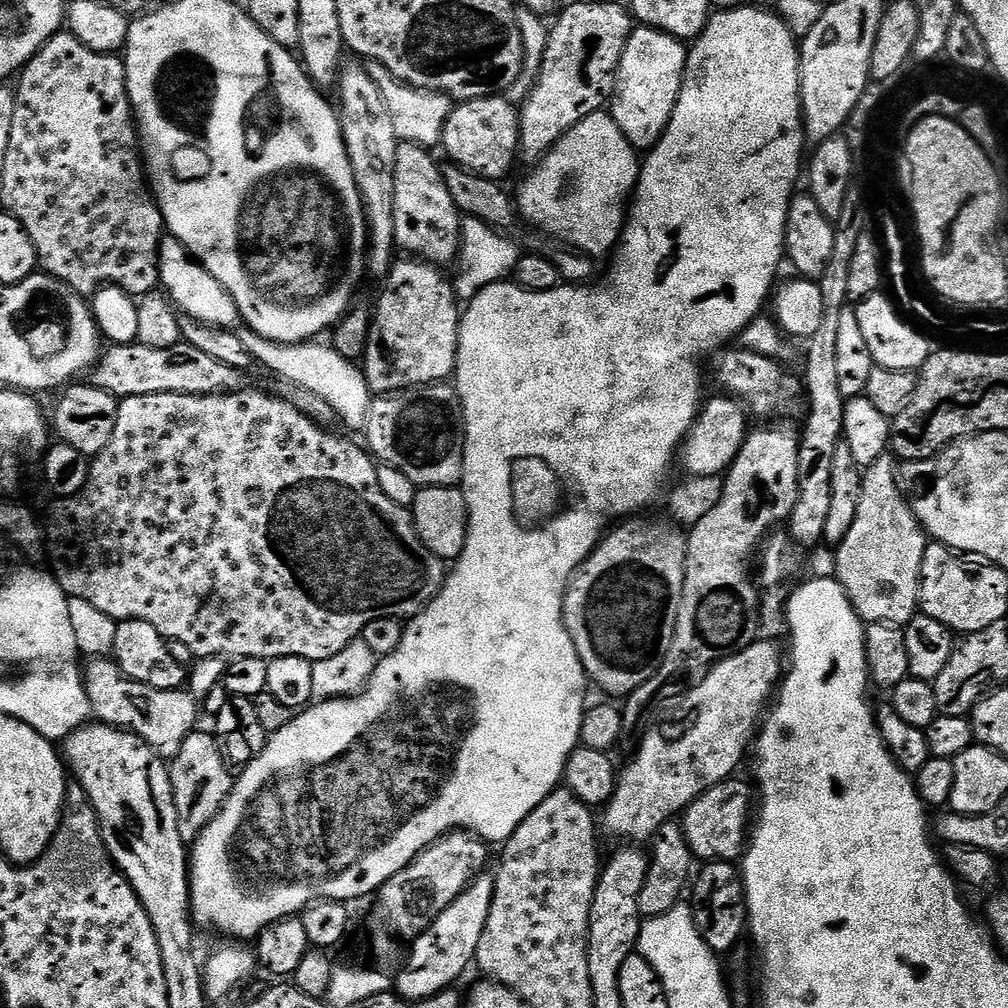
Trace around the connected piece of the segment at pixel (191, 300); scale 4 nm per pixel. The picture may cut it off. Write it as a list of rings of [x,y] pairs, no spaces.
[[[171,234],[165,235],[161,239],[158,267],[163,291],[187,319],[197,320],[199,324],[209,324],[211,328],[229,330],[235,329],[237,327],[235,324],[241,323],[238,306],[234,302],[234,298],[230,298],[230,294],[226,294],[222,282],[218,282],[218,278],[214,278],[214,274],[207,272],[203,264],[193,259],[188,249]]]

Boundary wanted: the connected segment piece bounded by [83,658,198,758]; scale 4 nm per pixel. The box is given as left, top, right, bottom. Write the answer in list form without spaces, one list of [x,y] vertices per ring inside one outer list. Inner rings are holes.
[[[96,658],[91,661],[92,665],[85,667],[83,669],[84,673],[84,685],[88,691],[88,697],[92,703],[92,711],[94,713],[95,719],[101,724],[109,724],[112,728],[122,728],[126,732],[132,732],[138,738],[142,738],[142,742],[146,742],[149,746],[154,749],[155,752],[161,758],[171,758],[178,754],[178,750],[182,750],[182,744],[186,742],[186,738],[190,733],[197,731],[198,724],[196,724],[196,708],[198,712],[198,701],[192,696],[192,693],[187,690],[158,690],[154,686],[146,686],[142,682],[134,682],[128,679],[127,676],[122,674],[122,670],[116,664],[115,659],[112,658]]]

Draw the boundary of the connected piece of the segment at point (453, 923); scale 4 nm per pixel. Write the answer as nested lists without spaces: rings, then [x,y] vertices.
[[[485,870],[469,884],[468,889],[448,906],[411,945],[412,953],[404,969],[394,976],[394,988],[402,1000],[428,1000],[453,987],[456,979],[469,967],[473,967],[478,942],[488,925],[490,906],[494,902],[496,877]]]

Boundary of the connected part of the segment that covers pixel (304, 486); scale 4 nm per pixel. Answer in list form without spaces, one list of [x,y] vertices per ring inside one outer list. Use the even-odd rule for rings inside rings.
[[[241,390],[238,392],[225,392],[218,396],[191,396],[190,394],[142,394],[141,396],[125,396],[119,401],[120,409],[118,418],[114,426],[114,434],[110,434],[110,442],[91,461],[88,469],[88,481],[86,486],[78,494],[65,496],[55,501],[52,513],[48,516],[48,528],[46,524],[46,556],[50,561],[51,571],[57,580],[60,581],[60,589],[73,600],[90,602],[94,610],[102,610],[102,614],[110,614],[110,618],[116,621],[137,620],[138,622],[150,622],[154,630],[165,640],[177,640],[186,646],[190,646],[193,657],[203,658],[206,656],[218,656],[221,658],[258,658],[259,660],[277,660],[278,658],[306,658],[310,661],[325,660],[334,658],[338,650],[346,650],[346,646],[351,640],[357,639],[363,633],[374,618],[411,618],[419,614],[422,609],[440,593],[440,587],[444,585],[446,579],[445,561],[439,560],[418,538],[416,526],[412,522],[411,511],[386,498],[382,494],[382,486],[378,486],[377,461],[363,447],[351,444],[348,440],[343,440],[340,436],[335,436],[335,431],[321,428],[319,424],[300,411],[291,399],[279,400],[276,396],[267,396],[264,392],[248,392]]]

